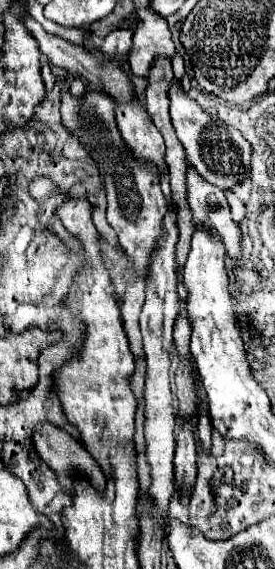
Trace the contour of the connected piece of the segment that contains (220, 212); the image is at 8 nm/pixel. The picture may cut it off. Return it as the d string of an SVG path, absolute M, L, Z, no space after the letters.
M194 168L186 170L186 200L194 218L196 226L208 226L214 228L228 250L226 268L232 270L238 264L240 256L240 228L232 220L230 206L226 202L226 196L220 188L214 188L214 184L206 184Z

